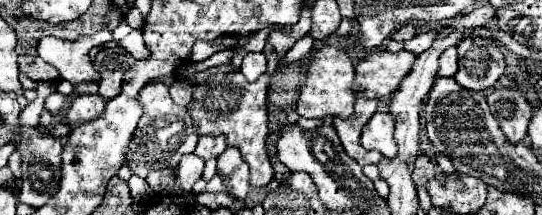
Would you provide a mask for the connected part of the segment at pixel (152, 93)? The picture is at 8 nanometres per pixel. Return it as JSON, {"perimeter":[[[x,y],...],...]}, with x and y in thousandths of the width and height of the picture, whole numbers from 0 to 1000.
{"perimeter":[[[304,377],[271,386],[256,433],[256,470],[264,479],[264,535],[260,535],[249,628],[234,684],[238,702],[231,721],[231,767],[238,767],[245,814],[268,833],[279,795],[327,777],[338,721],[349,721],[360,702],[367,637],[360,619],[360,591],[356,591],[345,516],[334,507],[327,479],[319,479]]]}

